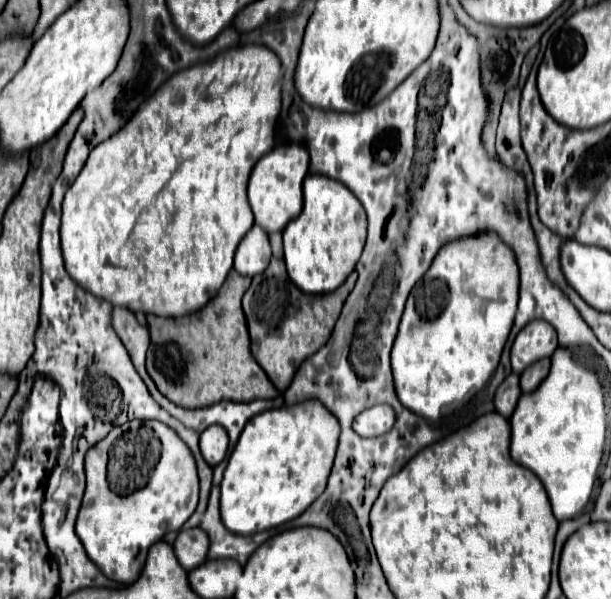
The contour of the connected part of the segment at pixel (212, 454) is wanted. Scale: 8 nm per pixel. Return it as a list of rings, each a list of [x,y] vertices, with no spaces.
[[[211,425],[207,427],[201,437],[199,437],[199,449],[201,449],[201,455],[203,459],[215,467],[217,463],[223,461],[225,453],[227,453],[227,445],[229,445],[229,439],[227,439],[227,433],[223,431],[223,427],[219,425]]]

